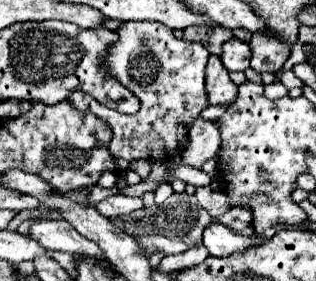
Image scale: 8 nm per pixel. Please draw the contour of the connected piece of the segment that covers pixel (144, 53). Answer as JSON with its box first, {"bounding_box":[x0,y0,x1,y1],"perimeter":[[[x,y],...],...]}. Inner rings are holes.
{"bounding_box":[70,23,210,161],"perimeter":[[[124,23],[118,31],[120,39],[110,47],[106,57],[108,71],[126,85],[142,103],[136,115],[122,115],[104,105],[96,105],[90,95],[74,91],[70,103],[80,111],[90,111],[108,123],[114,137],[110,151],[116,159],[164,161],[172,159],[182,145],[188,143],[188,127],[208,107],[204,95],[204,69],[210,57],[200,43],[184,43],[172,35],[164,23]]]}

